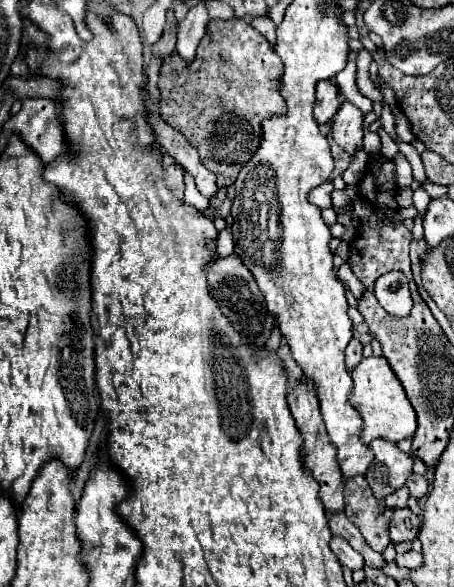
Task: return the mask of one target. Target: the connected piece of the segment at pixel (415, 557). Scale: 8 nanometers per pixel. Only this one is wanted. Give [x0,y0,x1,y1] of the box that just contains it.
[396,549,422,569]

